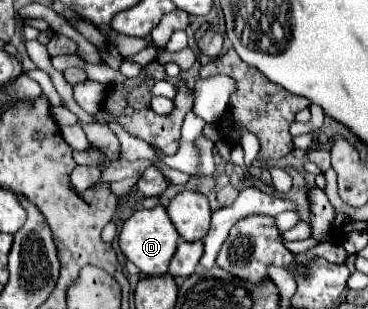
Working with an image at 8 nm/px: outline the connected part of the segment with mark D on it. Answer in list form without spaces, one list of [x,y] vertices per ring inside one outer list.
[[[155,206],[153,210],[137,210],[123,224],[117,242],[119,242],[119,248],[125,254],[125,258],[129,262],[133,262],[145,276],[161,276],[161,274],[167,274],[169,262],[171,262],[177,242],[179,242],[179,234],[175,230],[173,222],[169,220],[165,208]]]

